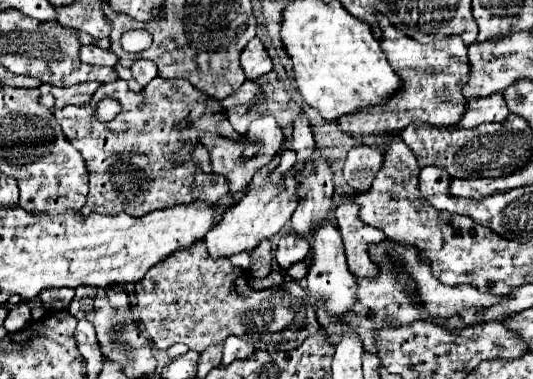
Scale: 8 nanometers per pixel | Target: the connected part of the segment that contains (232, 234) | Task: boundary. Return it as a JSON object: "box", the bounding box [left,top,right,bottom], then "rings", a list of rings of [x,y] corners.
{"box":[205,168,299,260],"rings":[[[261,168],[253,176],[247,190],[249,190],[247,196],[239,204],[235,204],[235,208],[227,210],[223,220],[215,228],[211,228],[211,232],[207,232],[207,236],[205,236],[205,244],[207,244],[209,256],[213,260],[229,258],[229,256],[241,254],[241,252],[251,252],[261,240],[267,240],[267,238],[275,236],[277,232],[281,232],[281,228],[291,220],[291,214],[299,200],[295,196],[295,168],[291,170],[291,176],[287,176],[287,188],[283,188],[283,192],[279,192],[279,188],[271,188],[271,184],[267,184],[265,168]]]}

